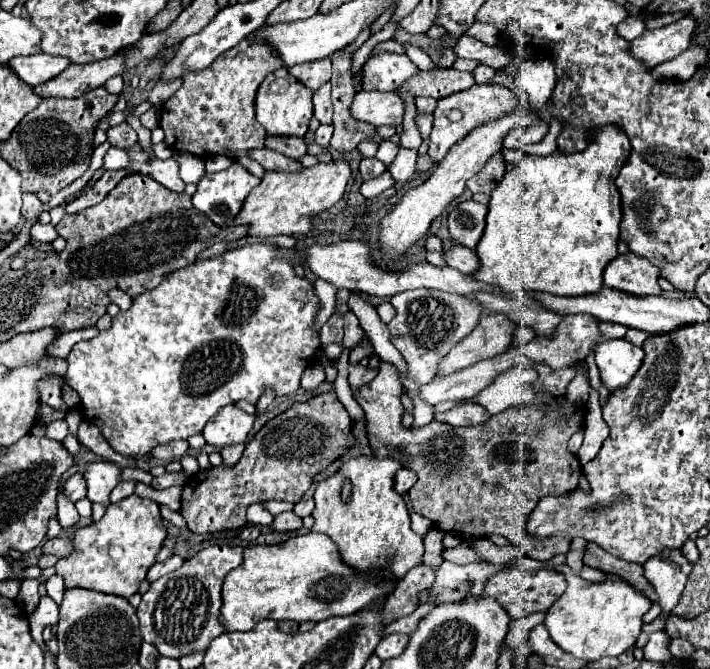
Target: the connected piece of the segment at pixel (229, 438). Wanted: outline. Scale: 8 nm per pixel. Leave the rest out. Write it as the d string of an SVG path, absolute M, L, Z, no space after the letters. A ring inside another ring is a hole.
M236 404L224 406L224 410L218 410L216 418L212 418L212 422L208 422L202 436L206 438L208 444L212 444L220 450L224 446L244 442L254 420L256 420L256 416L242 412Z

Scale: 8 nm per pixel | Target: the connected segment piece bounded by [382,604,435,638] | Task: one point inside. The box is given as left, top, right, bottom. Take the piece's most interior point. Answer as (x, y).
(407, 624)

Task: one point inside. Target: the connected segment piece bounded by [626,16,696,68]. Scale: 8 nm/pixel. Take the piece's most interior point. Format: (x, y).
(654, 46)

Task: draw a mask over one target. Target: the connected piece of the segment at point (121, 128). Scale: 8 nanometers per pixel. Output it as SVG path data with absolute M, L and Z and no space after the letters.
M122 122L122 124L118 124L118 126L112 126L112 128L106 132L106 136L108 136L108 142L110 142L112 146L120 146L120 148L128 148L128 146L132 146L132 144L138 142L136 132L134 132L126 122Z

